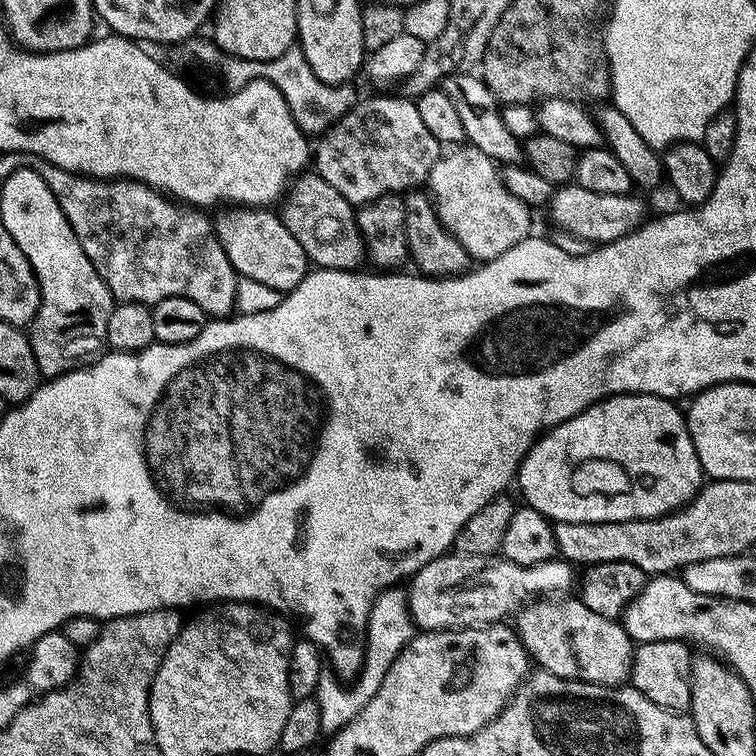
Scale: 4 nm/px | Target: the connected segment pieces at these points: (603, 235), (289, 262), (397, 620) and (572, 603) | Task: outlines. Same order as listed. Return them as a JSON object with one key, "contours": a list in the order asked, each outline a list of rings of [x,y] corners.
{"contours":[[[[575,182],[557,187],[552,193],[552,199],[546,205],[546,212],[552,215],[555,226],[561,232],[568,232],[592,246],[609,244],[649,219],[650,213],[644,205],[640,194],[594,194],[594,190],[586,190]]],[[[228,206],[216,214],[214,234],[237,274],[283,294],[293,292],[303,282],[310,271],[310,261],[302,246],[298,246],[298,238],[286,230],[275,211]]],[[[393,586],[380,592],[368,615],[368,625],[362,630],[364,642],[364,660],[360,671],[356,673],[352,684],[347,688],[345,681],[331,670],[321,671],[314,699],[318,702],[320,715],[320,731],[324,734],[335,734],[346,726],[364,709],[366,702],[378,694],[378,686],[382,686],[382,678],[386,678],[386,670],[394,666],[394,658],[402,654],[402,650],[412,640],[414,625],[408,609],[408,594],[403,587]]],[[[537,598],[524,605],[514,616],[514,627],[522,646],[533,661],[536,660],[543,671],[558,674],[558,678],[581,680],[591,684],[601,684],[611,688],[623,685],[632,674],[632,653],[634,642],[626,634],[623,623],[611,616],[594,614],[590,606],[583,604],[579,598]]]]}

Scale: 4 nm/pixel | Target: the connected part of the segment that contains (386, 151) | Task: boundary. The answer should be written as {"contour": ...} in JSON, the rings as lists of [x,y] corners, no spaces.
{"contour":[[[372,96],[357,101],[346,115],[319,137],[317,148],[315,145],[317,175],[353,206],[423,185],[434,162],[442,155],[441,142],[423,125],[415,101],[397,96]]]}

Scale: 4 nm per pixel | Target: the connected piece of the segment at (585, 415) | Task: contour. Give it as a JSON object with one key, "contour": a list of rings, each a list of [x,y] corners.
{"contour":[[[634,392],[626,396],[608,396],[592,404],[585,412],[580,412],[574,418],[562,422],[557,428],[550,428],[524,455],[518,473],[518,485],[524,495],[523,503],[527,507],[538,510],[553,522],[622,522],[623,520],[649,520],[655,516],[665,516],[668,512],[675,512],[684,507],[705,483],[706,477],[702,466],[698,462],[698,454],[694,450],[694,442],[688,433],[688,422],[683,411],[675,408],[671,399],[663,396],[651,396]]]}

